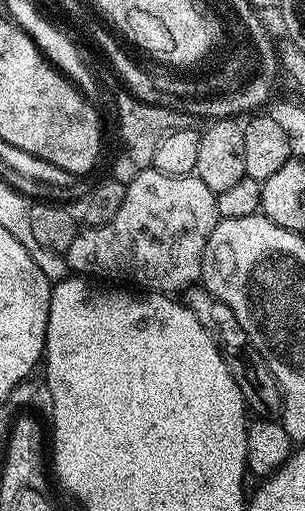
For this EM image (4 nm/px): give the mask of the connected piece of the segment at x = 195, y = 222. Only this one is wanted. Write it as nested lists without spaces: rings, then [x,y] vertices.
[[[150,167],[139,175],[135,175],[131,183],[125,186],[123,204],[119,206],[119,211],[115,211],[115,219],[111,219],[102,225],[90,225],[88,227],[78,228],[75,239],[71,242],[71,247],[63,256],[70,270],[77,275],[88,275],[93,279],[105,279],[101,277],[110,277],[110,279],[113,280],[110,282],[128,283],[130,286],[136,287],[141,291],[152,291],[154,293],[164,293],[166,295],[181,295],[194,288],[201,280],[201,260],[203,259],[203,251],[207,247],[207,239],[211,239],[211,231],[215,231],[218,220],[217,194],[211,191],[211,187],[207,187],[207,183],[203,183],[203,179],[199,179],[196,175],[163,175],[163,171]]]

